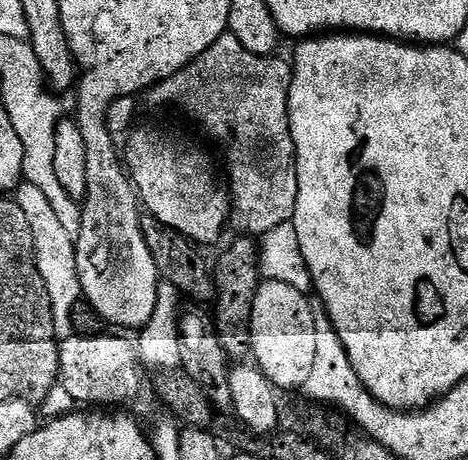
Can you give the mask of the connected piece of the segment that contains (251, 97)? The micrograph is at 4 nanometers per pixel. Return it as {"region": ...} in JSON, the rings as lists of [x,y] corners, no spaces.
{"region":[[[227,31],[220,35],[220,39],[216,39],[216,43],[212,43],[212,47],[208,47],[208,51],[204,51],[204,55],[192,59],[192,63],[188,63],[188,67],[176,71],[176,75],[172,75],[168,79],[158,82],[148,93],[152,104],[174,104],[180,112],[187,113],[187,115],[190,116],[212,140],[218,141],[219,147],[222,148],[222,157],[226,160],[226,173],[230,176],[230,185],[228,181],[230,216],[228,221],[231,226],[235,225],[235,227],[239,229],[237,232],[242,235],[261,235],[268,231],[272,231],[272,227],[280,227],[280,223],[291,223],[294,220],[296,199],[298,198],[298,167],[294,159],[294,140],[290,134],[291,76],[292,65],[289,60],[281,61],[278,55],[271,55],[269,57],[256,55],[252,51],[248,51],[248,47],[244,47],[244,43],[240,43],[240,39],[236,39],[236,35],[232,35]]]}

